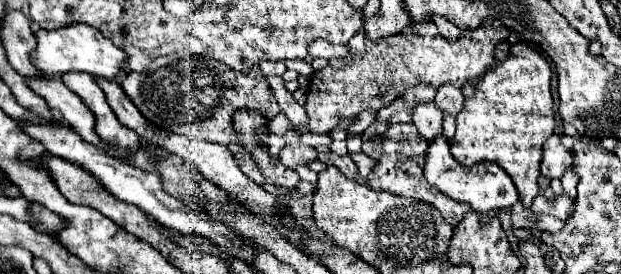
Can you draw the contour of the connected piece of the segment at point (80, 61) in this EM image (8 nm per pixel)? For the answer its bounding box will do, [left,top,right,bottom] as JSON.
[31,24,125,80]

